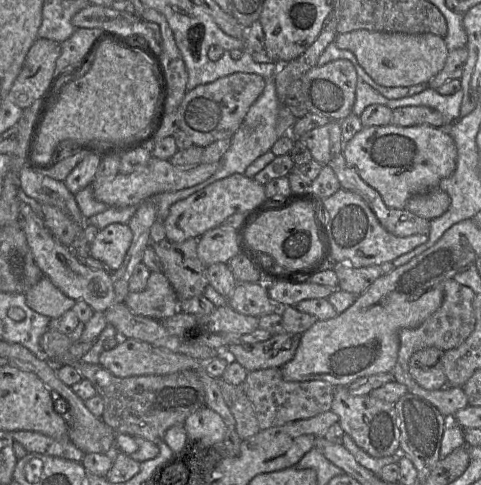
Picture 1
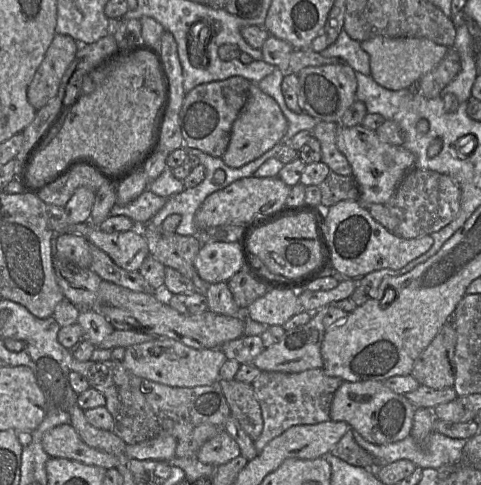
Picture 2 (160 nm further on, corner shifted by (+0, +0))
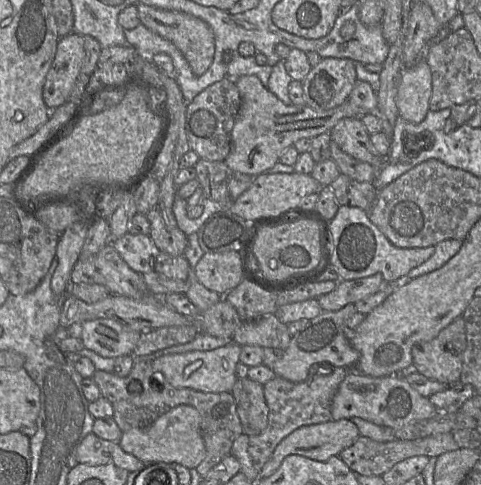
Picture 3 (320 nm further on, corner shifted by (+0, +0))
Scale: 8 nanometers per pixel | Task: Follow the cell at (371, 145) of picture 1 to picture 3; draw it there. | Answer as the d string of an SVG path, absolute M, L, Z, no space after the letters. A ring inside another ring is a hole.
M343 118L330 131L332 141L341 151L362 162L369 163L374 169L380 169L384 165L384 157L378 155L373 150L369 141L370 135L367 133L361 118Z

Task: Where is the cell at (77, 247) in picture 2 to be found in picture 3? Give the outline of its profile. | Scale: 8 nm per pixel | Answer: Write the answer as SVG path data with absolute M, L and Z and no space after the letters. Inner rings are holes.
M111 243L94 255L80 253L70 282L103 285L112 295L133 299L142 299L150 294L143 274L132 270Z

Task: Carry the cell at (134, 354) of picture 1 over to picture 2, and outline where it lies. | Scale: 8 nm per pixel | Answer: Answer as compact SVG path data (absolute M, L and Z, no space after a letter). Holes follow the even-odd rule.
M157 338L125 349L122 364L134 375L174 387L210 385L219 380L219 371L227 357L219 349L195 349L171 338Z

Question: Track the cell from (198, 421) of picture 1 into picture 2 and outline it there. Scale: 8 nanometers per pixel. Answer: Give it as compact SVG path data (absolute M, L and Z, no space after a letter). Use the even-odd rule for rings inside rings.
M226 430L205 442L196 457L205 464L219 466L240 455L240 448Z

